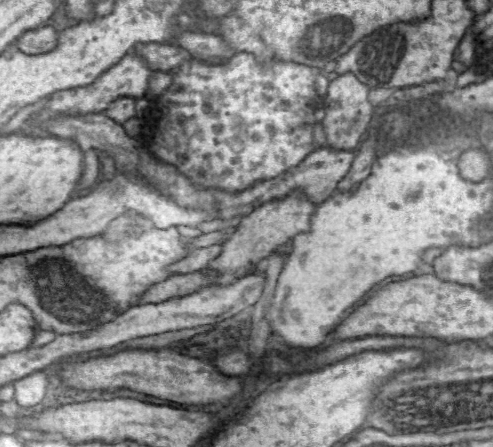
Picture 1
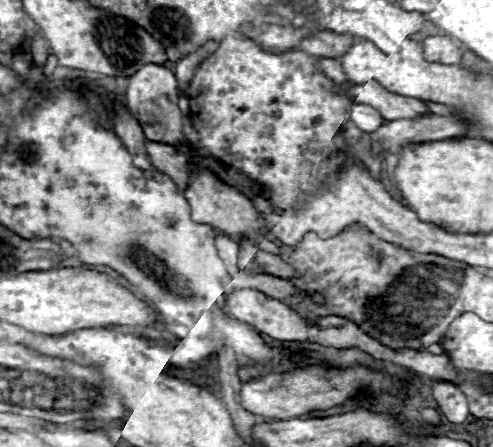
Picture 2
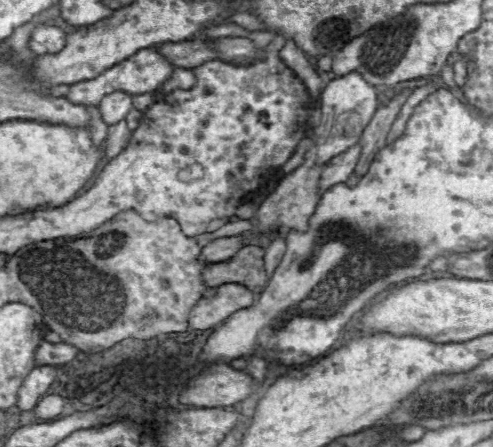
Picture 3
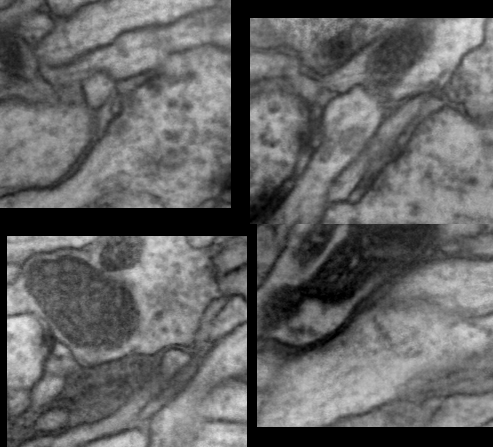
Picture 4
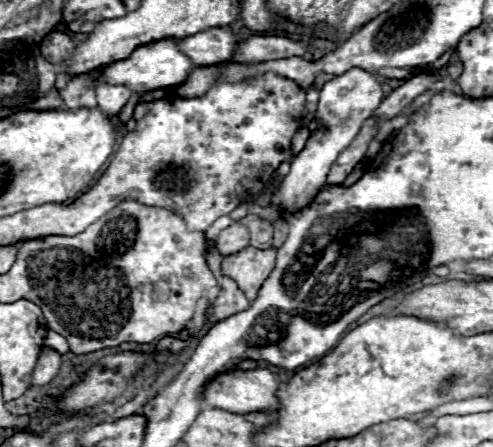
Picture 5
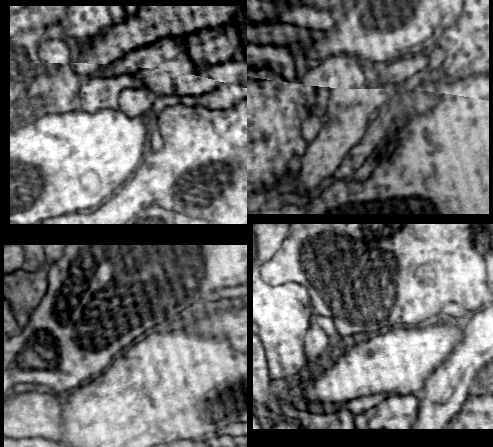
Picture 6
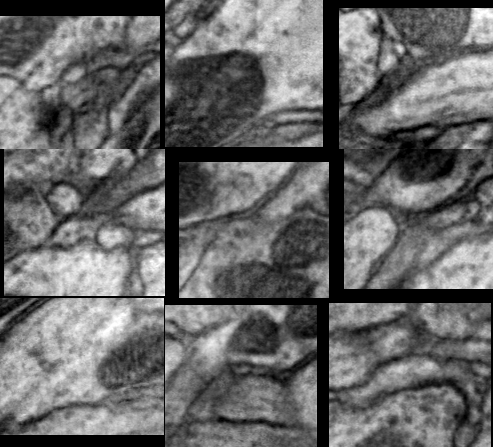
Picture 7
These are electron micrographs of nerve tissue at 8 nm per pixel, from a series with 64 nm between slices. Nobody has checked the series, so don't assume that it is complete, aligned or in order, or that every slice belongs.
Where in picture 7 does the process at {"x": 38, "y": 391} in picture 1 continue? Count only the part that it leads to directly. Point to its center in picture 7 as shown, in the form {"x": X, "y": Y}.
{"x": 389, "y": 61}

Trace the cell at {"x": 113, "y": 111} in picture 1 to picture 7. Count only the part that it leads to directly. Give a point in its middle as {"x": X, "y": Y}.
{"x": 111, "y": 235}

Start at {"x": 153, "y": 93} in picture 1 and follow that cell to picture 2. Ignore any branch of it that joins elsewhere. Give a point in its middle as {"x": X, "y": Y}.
{"x": 329, "y": 67}

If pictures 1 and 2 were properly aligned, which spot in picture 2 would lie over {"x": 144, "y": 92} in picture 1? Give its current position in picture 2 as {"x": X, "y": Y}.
{"x": 357, "y": 81}

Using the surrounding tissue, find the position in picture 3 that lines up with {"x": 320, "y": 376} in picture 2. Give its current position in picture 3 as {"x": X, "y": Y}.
{"x": 163, "y": 365}

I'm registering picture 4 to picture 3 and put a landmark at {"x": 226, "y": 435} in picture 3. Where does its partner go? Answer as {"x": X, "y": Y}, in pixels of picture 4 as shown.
{"x": 232, "y": 446}

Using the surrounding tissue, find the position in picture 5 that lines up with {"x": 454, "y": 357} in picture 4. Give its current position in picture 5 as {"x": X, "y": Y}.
{"x": 444, "y": 378}

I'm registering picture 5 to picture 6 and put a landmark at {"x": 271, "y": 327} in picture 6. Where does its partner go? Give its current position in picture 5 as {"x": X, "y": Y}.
{"x": 4, "y": 343}

